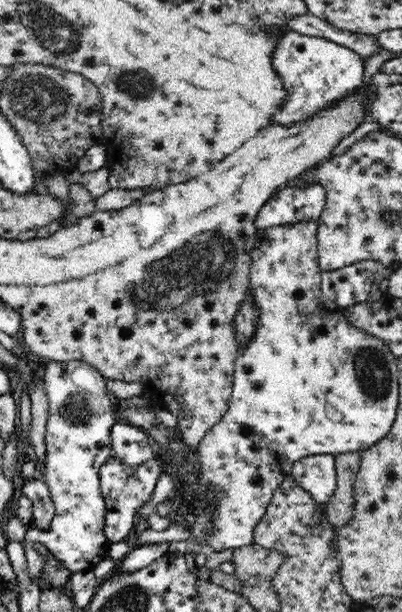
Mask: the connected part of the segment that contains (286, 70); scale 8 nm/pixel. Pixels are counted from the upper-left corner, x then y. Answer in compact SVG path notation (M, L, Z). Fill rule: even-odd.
M293 30L281 36L273 51L272 61L287 90L287 105L283 105L281 113L277 111L277 114L273 115L270 125L286 127L299 123L301 119L310 118L321 110L321 107L355 91L361 86L365 69L365 59L351 48L321 36L303 35Z

